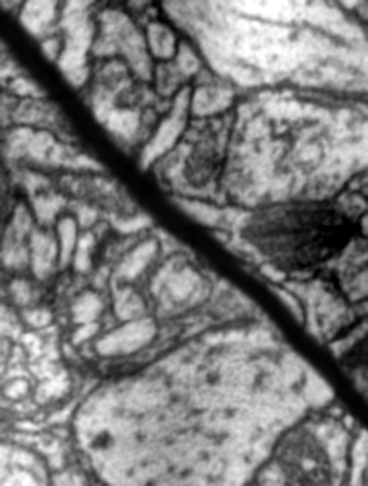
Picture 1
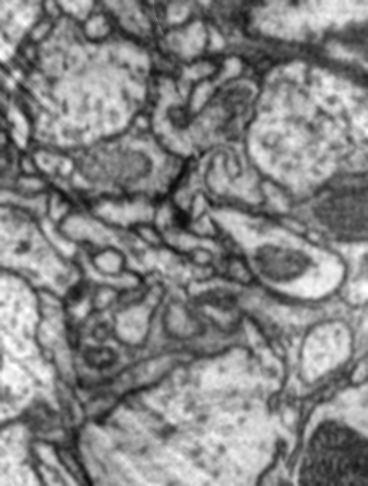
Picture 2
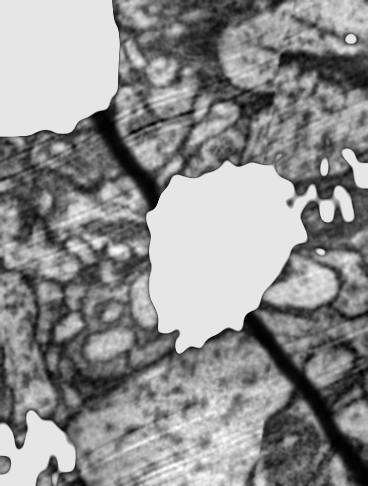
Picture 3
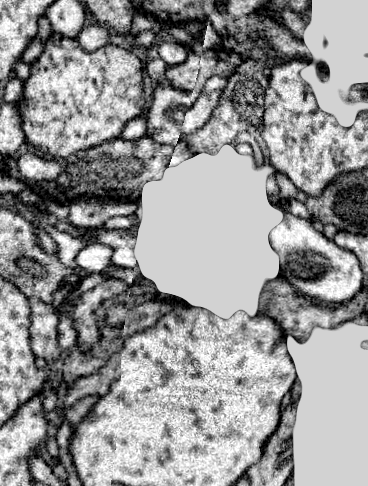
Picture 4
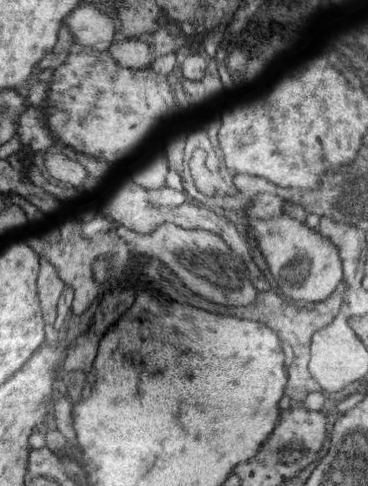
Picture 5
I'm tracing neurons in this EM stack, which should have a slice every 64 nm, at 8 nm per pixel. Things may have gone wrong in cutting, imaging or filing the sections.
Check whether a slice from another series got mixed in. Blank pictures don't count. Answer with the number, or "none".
none

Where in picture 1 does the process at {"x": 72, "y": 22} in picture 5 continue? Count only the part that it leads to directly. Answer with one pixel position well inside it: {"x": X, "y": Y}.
{"x": 38, "y": 11}

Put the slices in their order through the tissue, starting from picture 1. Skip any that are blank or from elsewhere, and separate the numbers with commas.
1, 3, 2, 4, 5

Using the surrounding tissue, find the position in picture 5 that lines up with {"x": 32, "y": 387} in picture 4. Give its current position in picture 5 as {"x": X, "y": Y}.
{"x": 35, "y": 352}

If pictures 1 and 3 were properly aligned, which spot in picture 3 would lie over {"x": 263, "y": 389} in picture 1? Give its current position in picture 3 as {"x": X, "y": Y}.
{"x": 231, "y": 418}

